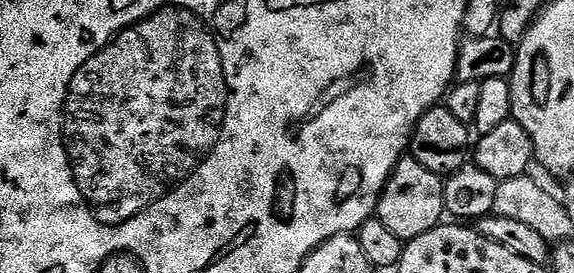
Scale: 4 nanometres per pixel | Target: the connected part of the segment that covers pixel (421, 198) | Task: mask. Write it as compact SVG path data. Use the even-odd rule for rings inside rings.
M406 155L394 167L376 204L375 216L386 223L386 228L393 235L398 235L400 241L407 243L418 239L418 235L426 235L426 231L438 227L445 220L444 183L445 178L441 174L426 171L422 163Z

